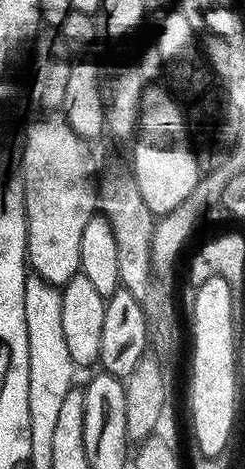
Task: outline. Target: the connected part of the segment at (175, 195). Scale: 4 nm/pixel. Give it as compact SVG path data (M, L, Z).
M161 85L146 86L141 97L141 112L132 147L131 170L139 185L139 193L143 193L143 201L147 201L147 209L160 217L183 205L199 178L197 153L193 150L187 130L186 112L181 112L172 93L164 91Z

